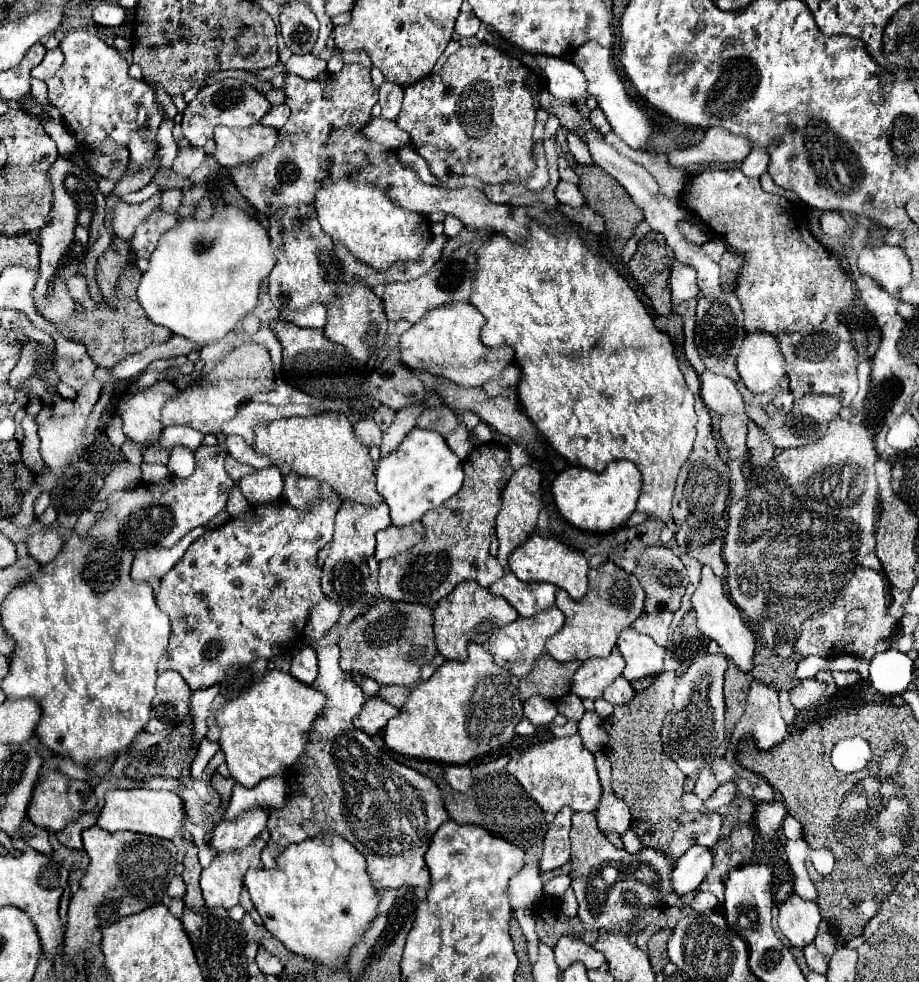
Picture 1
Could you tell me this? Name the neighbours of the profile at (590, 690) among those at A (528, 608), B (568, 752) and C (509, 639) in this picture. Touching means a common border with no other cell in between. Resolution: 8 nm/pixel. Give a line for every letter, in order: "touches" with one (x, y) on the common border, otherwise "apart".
A: apart
B: apart
C: apart

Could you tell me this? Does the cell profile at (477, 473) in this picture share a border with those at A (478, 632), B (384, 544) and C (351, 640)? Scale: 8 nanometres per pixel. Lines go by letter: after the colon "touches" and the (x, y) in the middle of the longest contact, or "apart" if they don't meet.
A: touches (458, 585)
B: touches (410, 547)
C: touches (407, 601)

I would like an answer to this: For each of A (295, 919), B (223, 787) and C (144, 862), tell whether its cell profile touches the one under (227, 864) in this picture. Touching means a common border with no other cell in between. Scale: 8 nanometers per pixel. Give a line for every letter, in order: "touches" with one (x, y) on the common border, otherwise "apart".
A: touches (246, 873)
B: apart
C: apart

